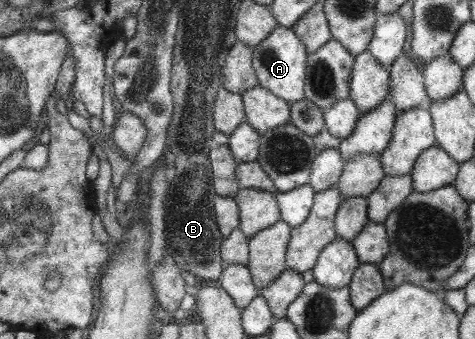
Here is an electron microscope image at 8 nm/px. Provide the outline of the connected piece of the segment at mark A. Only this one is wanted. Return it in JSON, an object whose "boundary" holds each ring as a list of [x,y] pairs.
{"boundary":[[[277,26],[267,39],[253,49],[252,66],[259,85],[290,104],[303,100],[308,55],[306,45],[292,29]]]}

